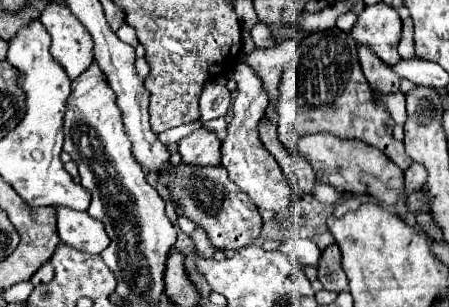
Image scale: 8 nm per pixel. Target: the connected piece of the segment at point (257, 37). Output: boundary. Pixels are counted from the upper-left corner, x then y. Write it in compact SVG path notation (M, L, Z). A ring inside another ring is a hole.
M265 24L255 26L255 30L251 30L251 38L257 48L275 48L275 40L269 34L269 30L265 28Z

